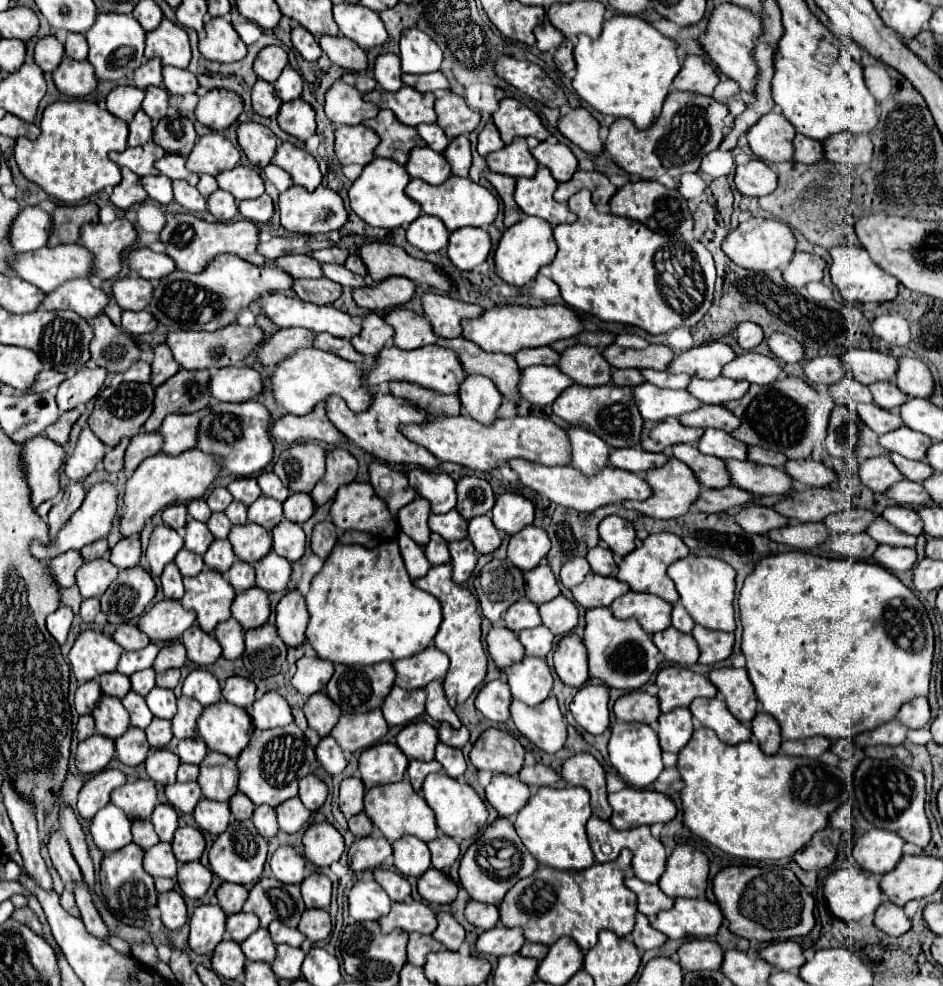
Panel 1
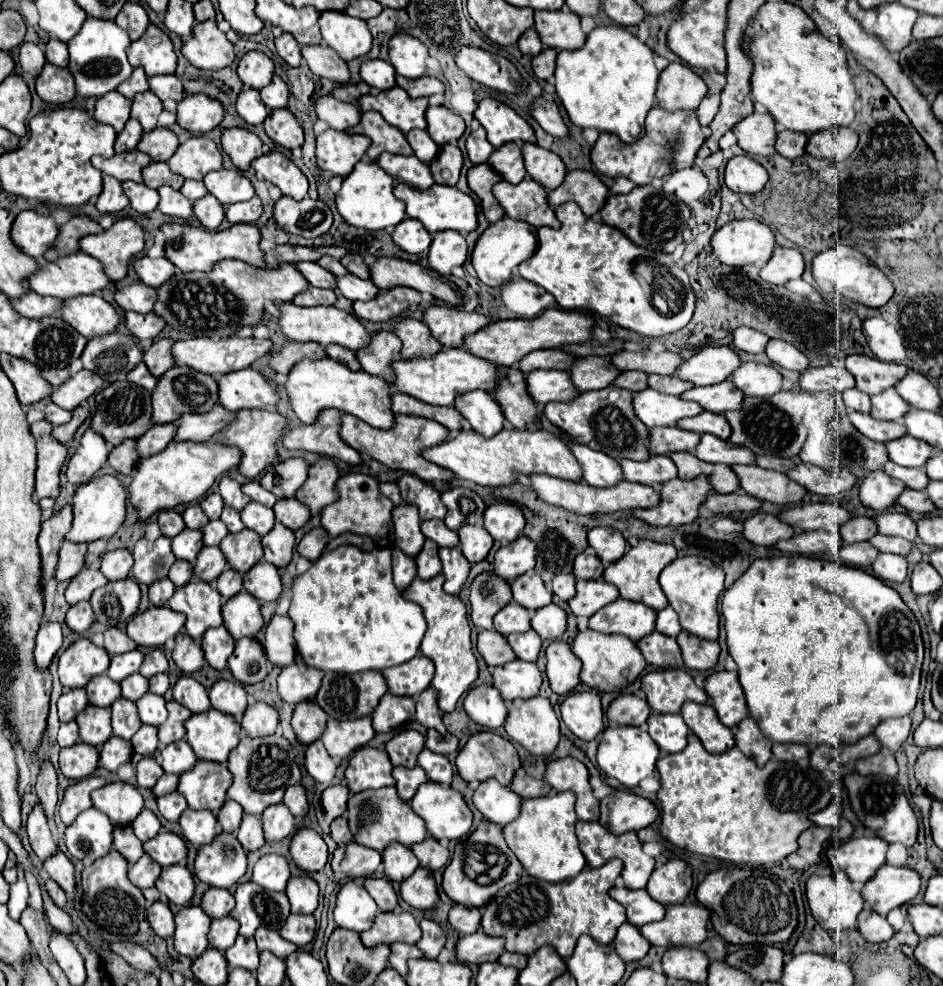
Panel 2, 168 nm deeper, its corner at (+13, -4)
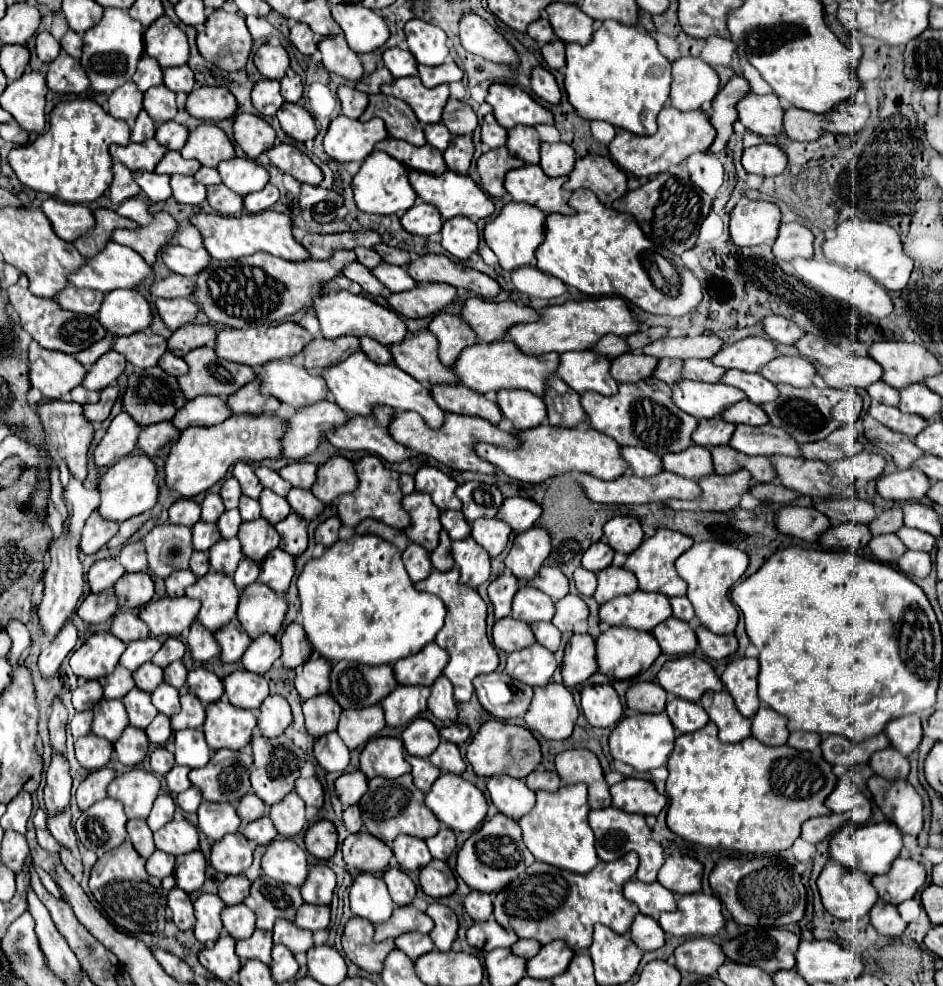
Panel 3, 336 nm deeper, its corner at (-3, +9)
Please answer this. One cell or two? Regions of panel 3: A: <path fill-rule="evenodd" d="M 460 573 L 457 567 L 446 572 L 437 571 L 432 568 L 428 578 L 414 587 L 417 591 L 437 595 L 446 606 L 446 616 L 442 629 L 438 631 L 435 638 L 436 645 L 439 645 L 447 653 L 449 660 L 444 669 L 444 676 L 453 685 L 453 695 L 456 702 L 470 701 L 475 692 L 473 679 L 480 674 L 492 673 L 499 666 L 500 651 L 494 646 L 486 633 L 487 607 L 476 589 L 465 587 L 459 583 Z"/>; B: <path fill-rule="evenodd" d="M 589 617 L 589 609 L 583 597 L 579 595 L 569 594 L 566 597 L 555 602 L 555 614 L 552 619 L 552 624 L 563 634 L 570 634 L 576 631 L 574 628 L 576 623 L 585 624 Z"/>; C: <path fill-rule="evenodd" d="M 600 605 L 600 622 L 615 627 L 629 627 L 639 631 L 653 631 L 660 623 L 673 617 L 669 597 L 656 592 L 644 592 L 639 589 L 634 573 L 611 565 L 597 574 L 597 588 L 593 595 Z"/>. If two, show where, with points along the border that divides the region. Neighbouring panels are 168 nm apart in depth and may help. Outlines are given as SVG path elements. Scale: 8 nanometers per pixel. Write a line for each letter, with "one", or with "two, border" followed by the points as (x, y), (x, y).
A: one
B: one
C: two, border (638, 588), (627, 594), (607, 600), (600, 605)

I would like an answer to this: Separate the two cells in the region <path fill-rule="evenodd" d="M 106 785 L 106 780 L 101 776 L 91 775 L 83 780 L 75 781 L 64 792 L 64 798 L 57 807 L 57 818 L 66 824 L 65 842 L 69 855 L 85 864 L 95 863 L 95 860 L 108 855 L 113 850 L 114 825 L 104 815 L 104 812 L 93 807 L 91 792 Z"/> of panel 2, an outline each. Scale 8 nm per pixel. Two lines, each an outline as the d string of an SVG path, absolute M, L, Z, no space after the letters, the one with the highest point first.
M91 775L83 780L75 781L64 792L64 798L57 807L57 818L70 826L81 812L93 807L91 792L106 785L106 780L101 776Z
M95 807L81 812L65 830L69 855L85 864L95 863L113 850L114 825Z

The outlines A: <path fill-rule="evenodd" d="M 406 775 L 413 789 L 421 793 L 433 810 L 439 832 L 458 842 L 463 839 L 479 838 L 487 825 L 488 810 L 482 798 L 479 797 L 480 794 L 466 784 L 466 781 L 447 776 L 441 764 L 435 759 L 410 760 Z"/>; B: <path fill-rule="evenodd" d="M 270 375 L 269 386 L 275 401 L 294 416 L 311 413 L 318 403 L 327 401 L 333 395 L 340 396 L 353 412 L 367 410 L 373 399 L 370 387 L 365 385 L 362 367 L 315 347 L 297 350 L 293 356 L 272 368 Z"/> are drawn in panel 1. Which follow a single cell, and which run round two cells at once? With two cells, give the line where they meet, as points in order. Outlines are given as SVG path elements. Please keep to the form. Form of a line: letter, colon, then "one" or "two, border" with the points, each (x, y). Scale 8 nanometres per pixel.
A: two, border (443, 771), (429, 773), (424, 778), (421, 792)
B: one

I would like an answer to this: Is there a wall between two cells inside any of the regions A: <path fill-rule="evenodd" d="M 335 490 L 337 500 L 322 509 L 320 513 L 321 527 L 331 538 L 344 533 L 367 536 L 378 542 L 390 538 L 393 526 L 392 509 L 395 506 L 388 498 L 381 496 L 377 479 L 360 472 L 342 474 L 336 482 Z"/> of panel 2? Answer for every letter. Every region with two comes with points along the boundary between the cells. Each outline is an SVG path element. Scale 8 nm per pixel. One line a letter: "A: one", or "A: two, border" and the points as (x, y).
A: one

